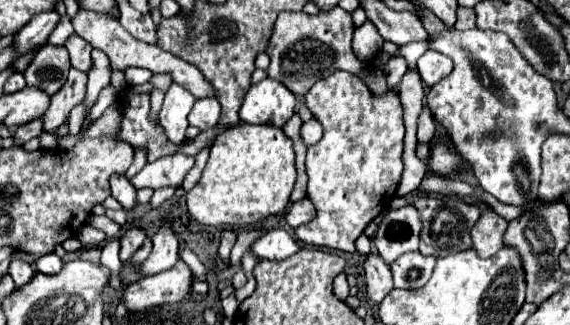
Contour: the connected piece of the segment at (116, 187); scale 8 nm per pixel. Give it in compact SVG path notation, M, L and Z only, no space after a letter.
M112 175L110 177L110 189L112 197L116 197L124 209L132 209L136 205L136 189L124 175Z

